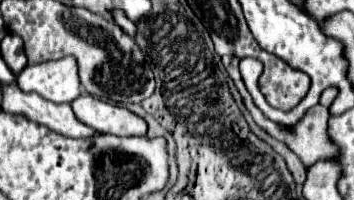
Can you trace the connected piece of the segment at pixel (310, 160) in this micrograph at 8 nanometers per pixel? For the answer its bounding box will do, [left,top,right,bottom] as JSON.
[264,104,338,166]

